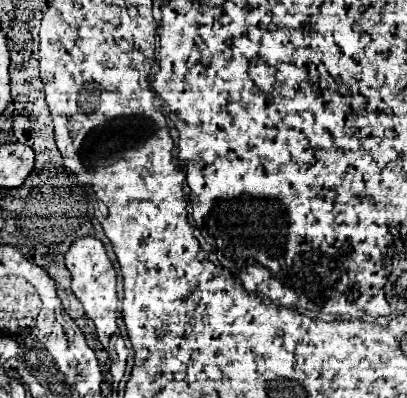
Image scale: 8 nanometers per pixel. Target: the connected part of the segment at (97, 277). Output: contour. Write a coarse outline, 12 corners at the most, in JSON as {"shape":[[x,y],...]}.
{"shape":[[94,236],[74,240],[72,292],[122,380],[128,349],[116,324],[116,272]]}

